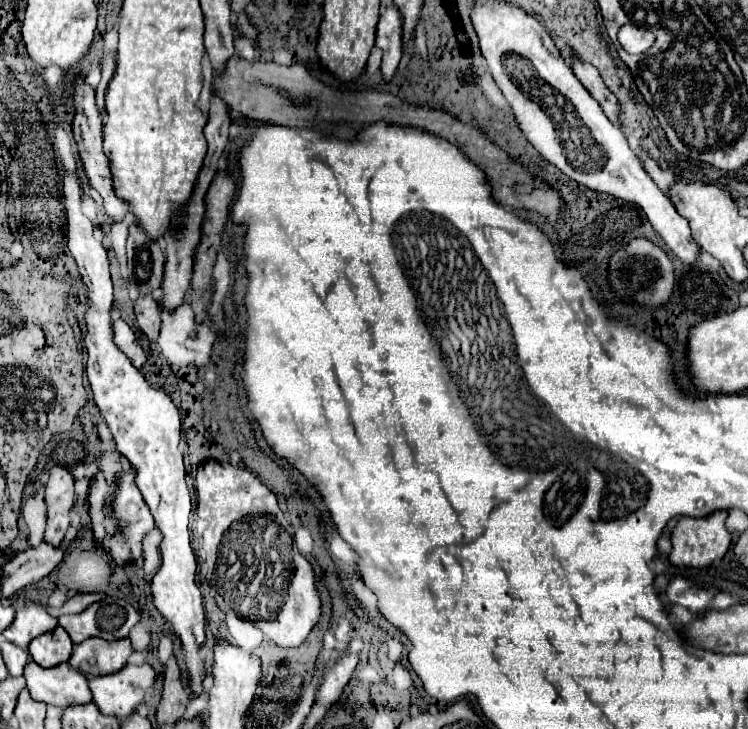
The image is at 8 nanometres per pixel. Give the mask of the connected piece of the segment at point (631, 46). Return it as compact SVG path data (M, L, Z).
M624 24L618 30L618 42L628 54L642 54L650 50L655 42L655 35L650 30L642 30L634 24Z

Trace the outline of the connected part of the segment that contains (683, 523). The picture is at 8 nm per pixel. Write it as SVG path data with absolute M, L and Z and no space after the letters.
M714 512L714 514L708 514L708 516L702 518L682 518L676 528L672 530L672 536L670 536L670 542L672 542L672 550L670 550L670 556L668 560L674 564L674 566L692 566L692 568L706 568L710 566L714 560L720 560L728 546L730 546L730 532L726 530L724 526L724 520L726 520L728 512Z

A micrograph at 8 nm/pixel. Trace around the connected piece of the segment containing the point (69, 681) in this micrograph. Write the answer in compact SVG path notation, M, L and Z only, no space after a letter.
M36 662L24 666L26 688L32 698L54 706L76 706L90 702L88 676L68 662L56 668L40 668Z

